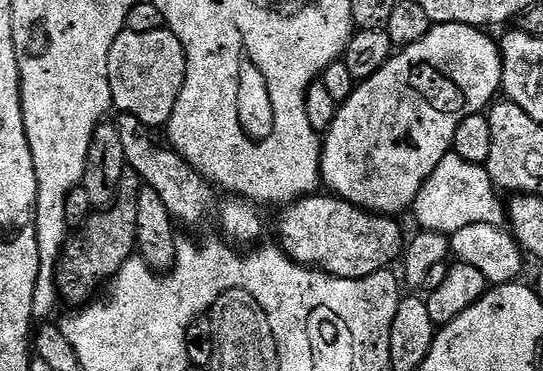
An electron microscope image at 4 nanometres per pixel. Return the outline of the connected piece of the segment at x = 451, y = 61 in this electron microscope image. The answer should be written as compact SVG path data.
M443 22L431 25L430 31L424 36L424 40L416 40L416 44L403 46L370 78L359 81L351 92L347 102L341 103L338 115L332 120L330 129L324 135L322 143L322 182L331 195L341 198L344 202L350 202L361 210L367 210L379 215L398 216L401 210L409 211L413 207L416 196L424 188L424 184L436 172L440 160L444 160L446 154L451 153L452 143L456 136L456 128L468 116L481 114L495 101L496 95L502 88L502 56L497 41L489 38L489 33L483 32L477 26L465 26L459 22Z

